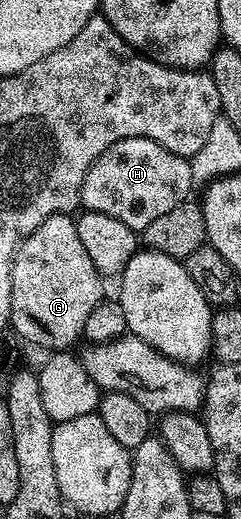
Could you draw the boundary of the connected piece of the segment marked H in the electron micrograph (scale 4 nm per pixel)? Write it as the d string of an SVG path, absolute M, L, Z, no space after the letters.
M129 138L109 146L92 168L88 168L81 205L92 212L104 212L104 216L112 216L120 220L120 224L128 224L128 228L141 232L152 220L187 201L191 197L190 189L195 186L189 158L168 152L168 148L156 144L156 140Z

